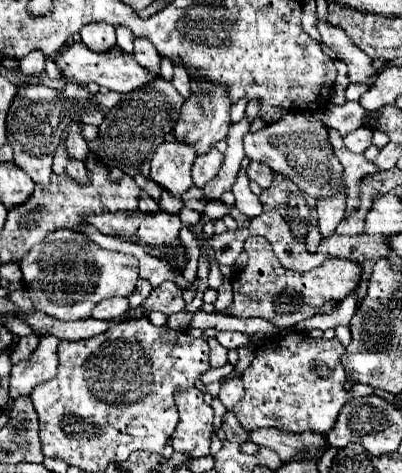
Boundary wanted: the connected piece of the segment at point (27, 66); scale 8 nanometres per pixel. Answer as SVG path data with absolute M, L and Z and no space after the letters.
M32 51L30 55L26 55L26 57L22 57L20 59L20 73L22 75L28 75L28 77L36 77L36 75L40 75L42 71L44 71L44 53L40 53L40 51Z

